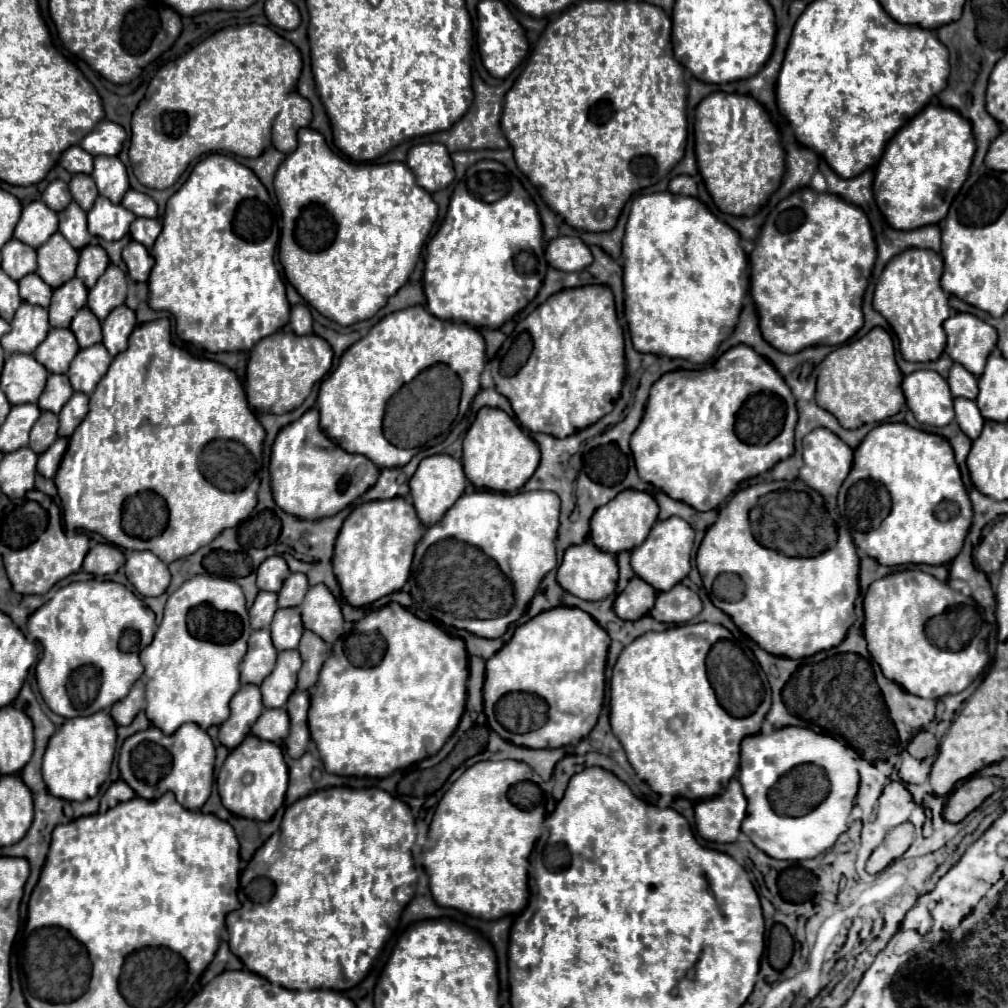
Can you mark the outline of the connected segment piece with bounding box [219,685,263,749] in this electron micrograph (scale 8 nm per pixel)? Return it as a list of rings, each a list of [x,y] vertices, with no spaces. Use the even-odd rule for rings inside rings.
[[[243,685],[233,701],[231,701],[231,715],[219,727],[219,741],[227,749],[235,749],[251,731],[257,717],[263,713],[261,691],[257,685]]]

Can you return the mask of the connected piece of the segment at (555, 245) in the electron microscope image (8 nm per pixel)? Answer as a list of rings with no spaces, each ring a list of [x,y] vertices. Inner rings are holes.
[[[557,237],[547,245],[545,257],[559,271],[583,271],[591,265],[591,249],[579,237]]]

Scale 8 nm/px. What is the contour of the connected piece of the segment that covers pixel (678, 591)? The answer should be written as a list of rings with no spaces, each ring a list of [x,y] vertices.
[[[675,585],[673,589],[659,593],[651,609],[651,617],[661,623],[689,623],[703,609],[701,599],[695,591],[685,585]]]

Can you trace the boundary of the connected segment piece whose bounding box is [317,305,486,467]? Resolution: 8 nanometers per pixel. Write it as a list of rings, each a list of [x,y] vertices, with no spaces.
[[[423,305],[407,307],[383,317],[363,339],[359,339],[343,353],[337,369],[327,379],[323,379],[317,397],[321,431],[341,449],[349,453],[361,453],[379,467],[407,465],[419,451],[395,447],[385,437],[381,437],[381,413],[385,411],[391,395],[401,389],[401,385],[409,383],[437,361],[445,361],[445,365],[461,377],[462,392],[456,426],[481,389],[479,377],[486,364],[485,341],[481,333],[463,323],[441,321],[423,309]]]

